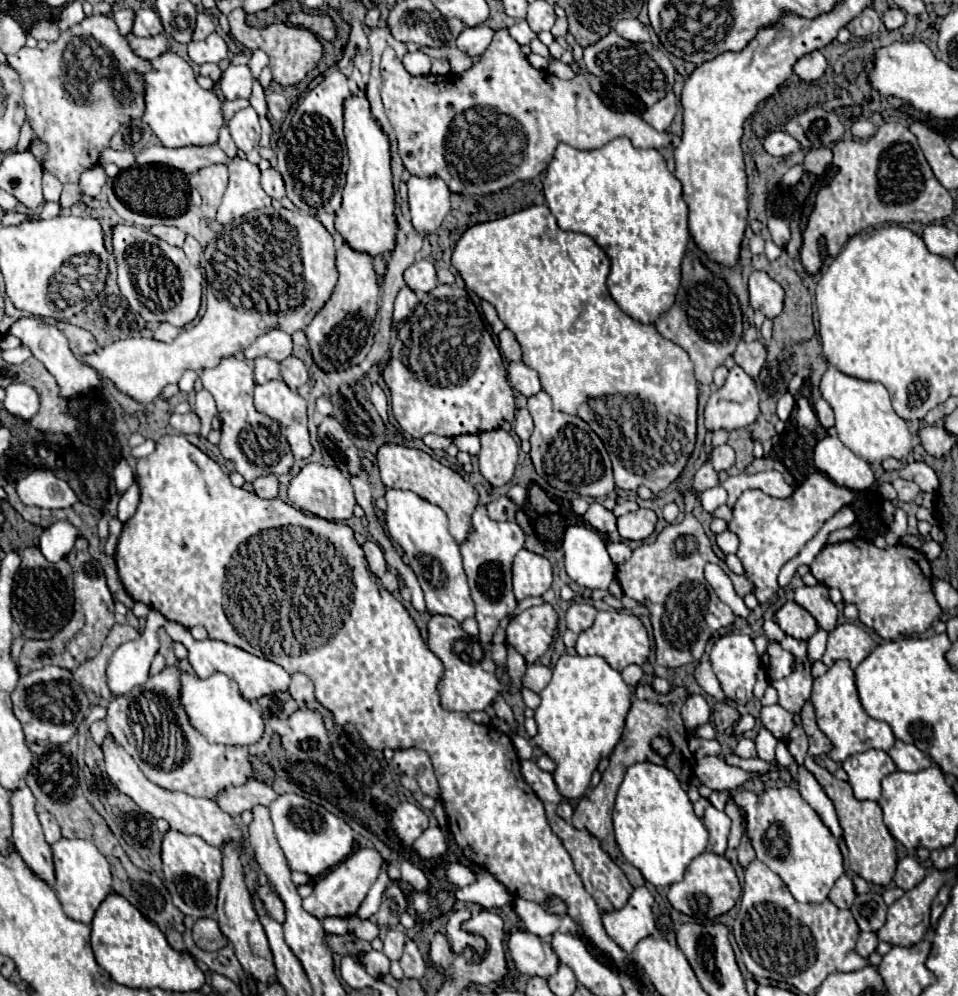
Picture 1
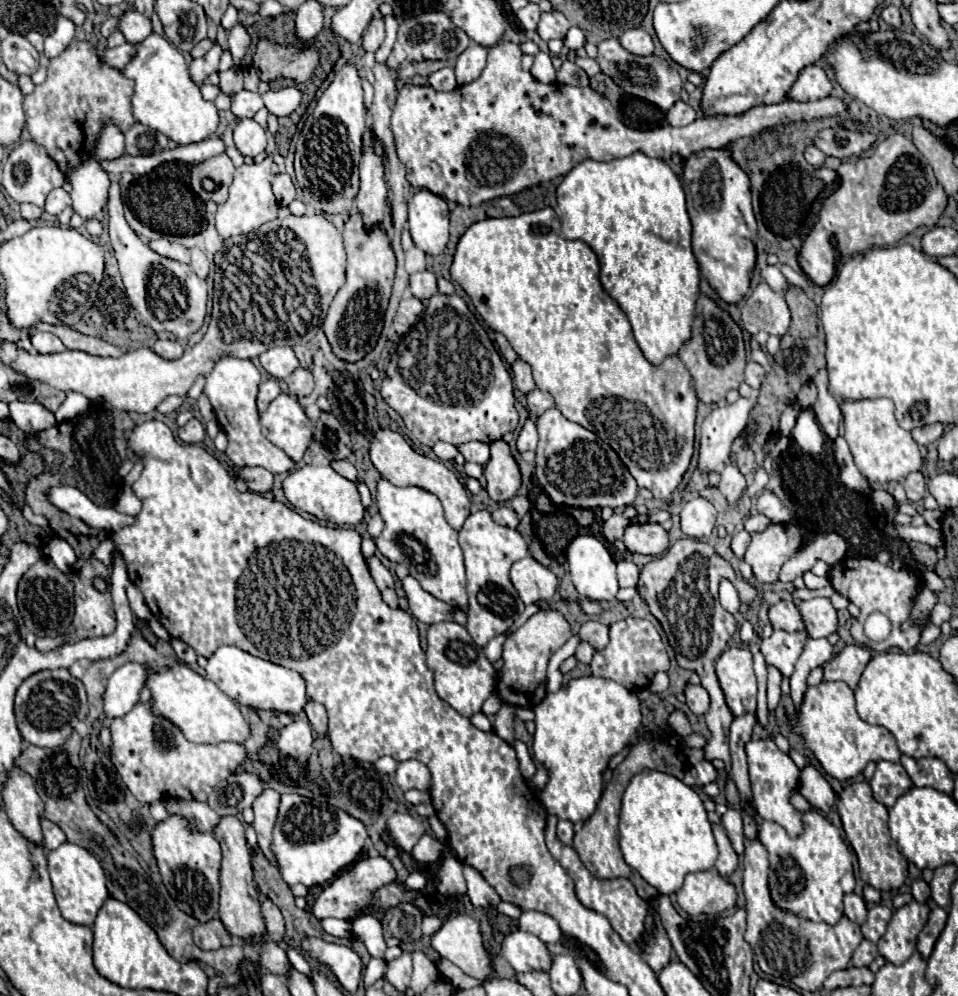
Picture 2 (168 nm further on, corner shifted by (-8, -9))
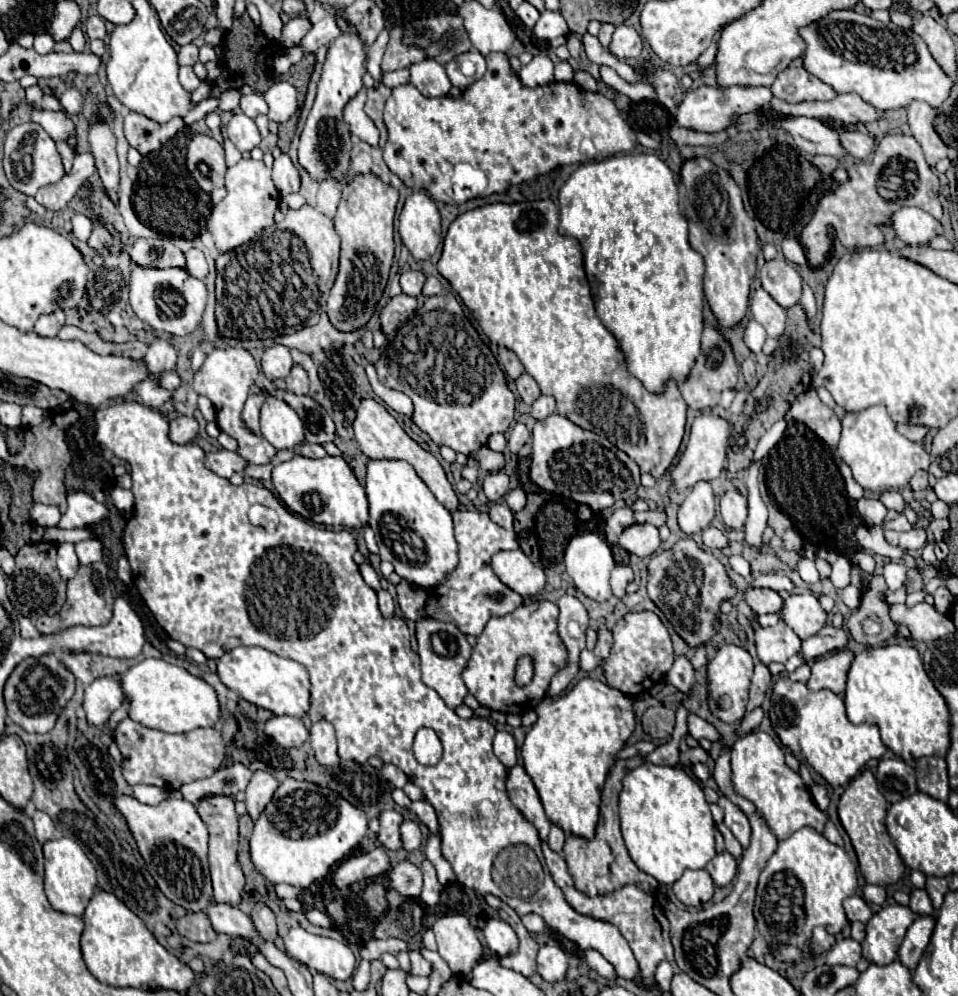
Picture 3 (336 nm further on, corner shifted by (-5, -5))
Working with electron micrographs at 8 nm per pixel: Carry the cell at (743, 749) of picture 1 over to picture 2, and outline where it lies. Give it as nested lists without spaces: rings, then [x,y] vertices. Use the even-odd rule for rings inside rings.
[[[772,738],[764,740],[750,740],[746,744],[746,758],[748,758],[748,774],[750,774],[750,788],[752,788],[752,802],[758,814],[764,820],[772,820],[780,824],[792,838],[800,836],[802,832],[802,812],[796,810],[790,802],[792,794],[798,790],[800,768],[792,762],[792,758],[774,744]]]

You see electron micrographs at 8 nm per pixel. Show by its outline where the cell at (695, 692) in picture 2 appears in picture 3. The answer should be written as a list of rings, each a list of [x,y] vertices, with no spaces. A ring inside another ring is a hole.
[[[683,656],[675,658],[675,664],[671,666],[671,670],[665,676],[665,682],[673,684],[677,690],[691,696],[693,688],[695,688],[695,670],[693,670],[691,662]]]

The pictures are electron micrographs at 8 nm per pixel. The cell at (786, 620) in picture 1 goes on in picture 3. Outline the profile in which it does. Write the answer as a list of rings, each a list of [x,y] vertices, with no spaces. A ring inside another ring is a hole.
[[[749,588],[745,590],[745,600],[755,614],[781,614],[783,598],[775,590]]]

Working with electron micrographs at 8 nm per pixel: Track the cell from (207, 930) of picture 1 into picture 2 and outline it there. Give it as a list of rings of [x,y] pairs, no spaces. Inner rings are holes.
[[[218,918],[194,926],[192,938],[194,938],[194,944],[202,950],[218,950],[218,948],[230,946],[234,942],[232,936],[228,934],[228,930],[224,928],[224,924]]]

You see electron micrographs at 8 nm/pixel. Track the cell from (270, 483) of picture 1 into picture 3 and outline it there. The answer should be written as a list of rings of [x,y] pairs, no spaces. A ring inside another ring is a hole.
[[[219,450],[213,454],[207,454],[207,466],[223,478],[231,478],[235,472],[243,474],[243,470],[247,468],[247,460],[243,460],[237,452]]]

